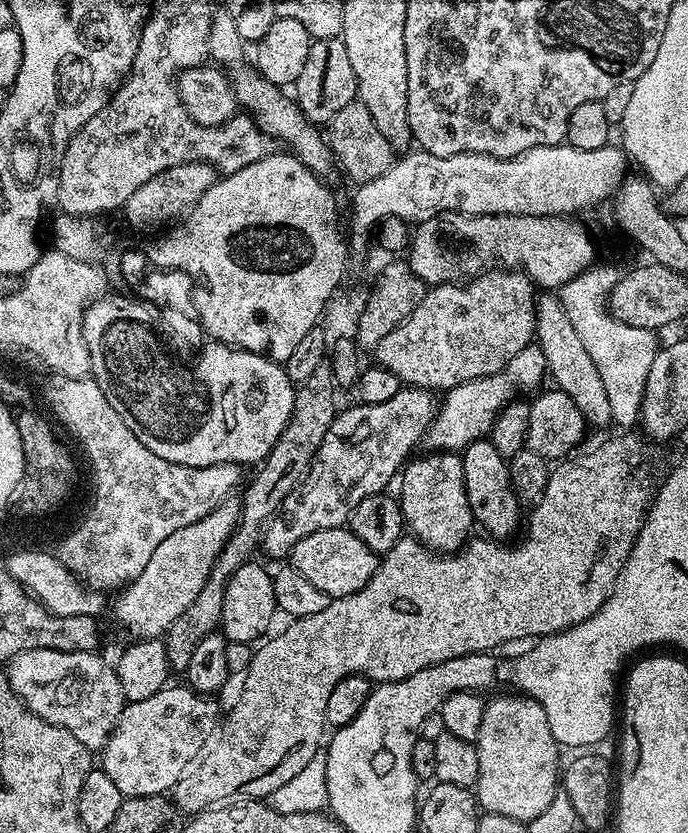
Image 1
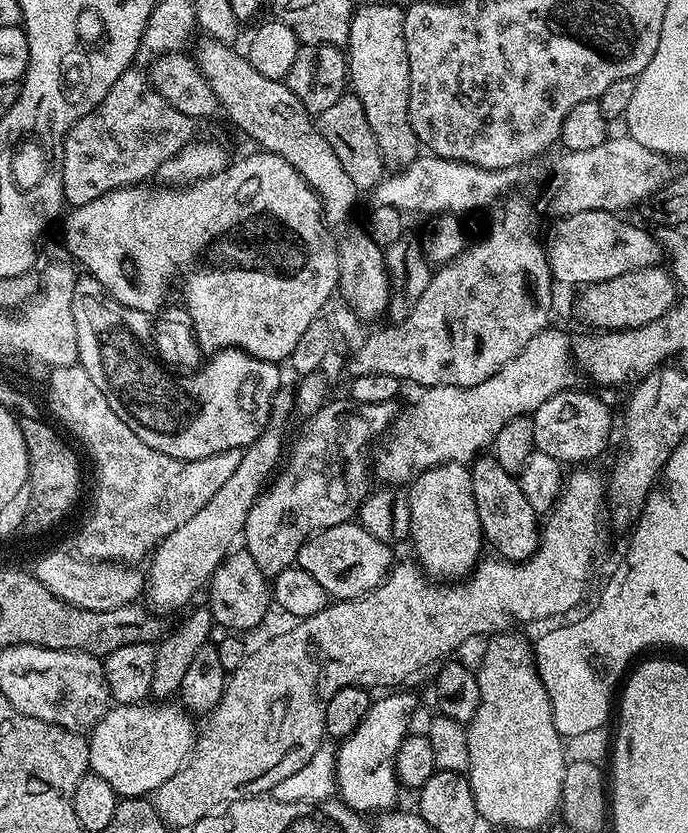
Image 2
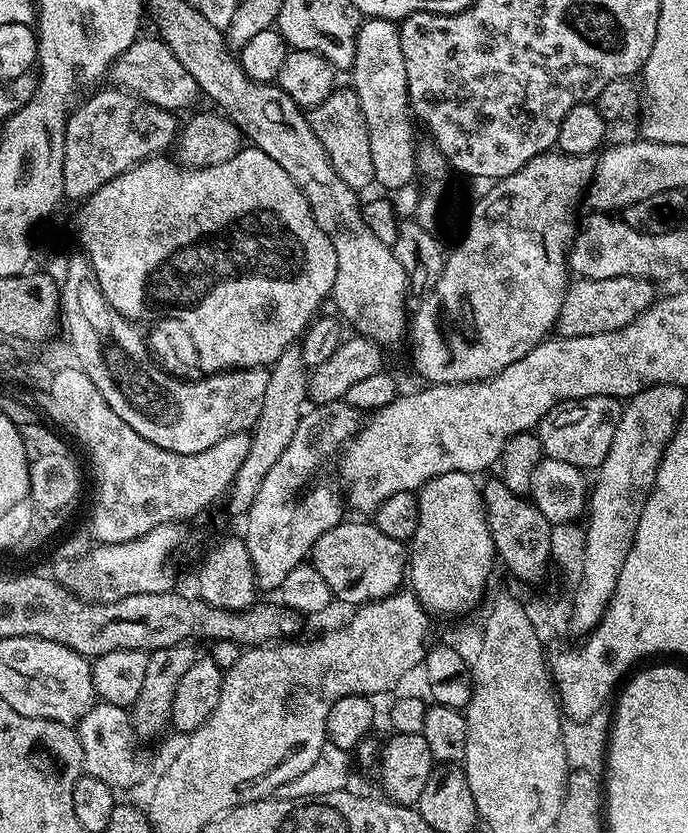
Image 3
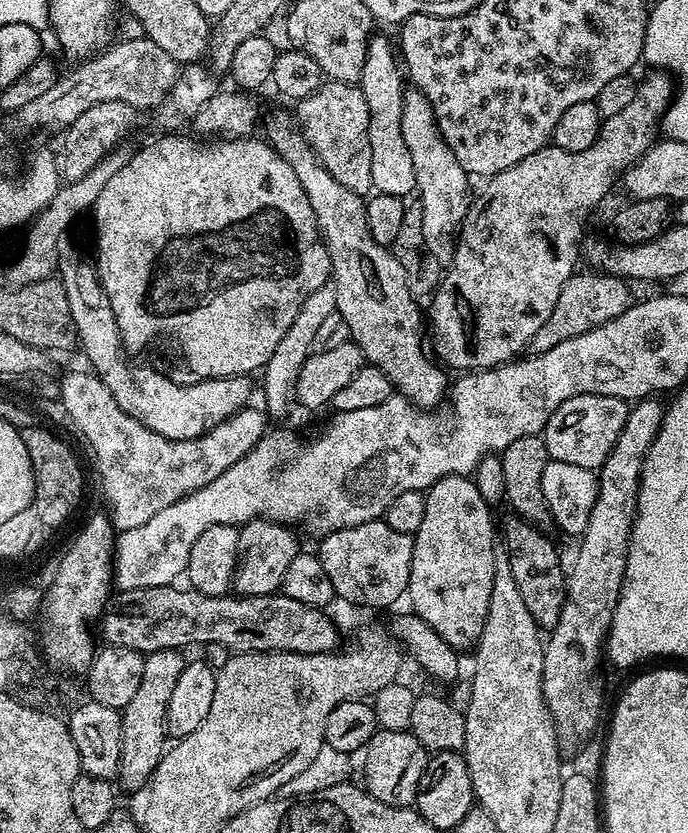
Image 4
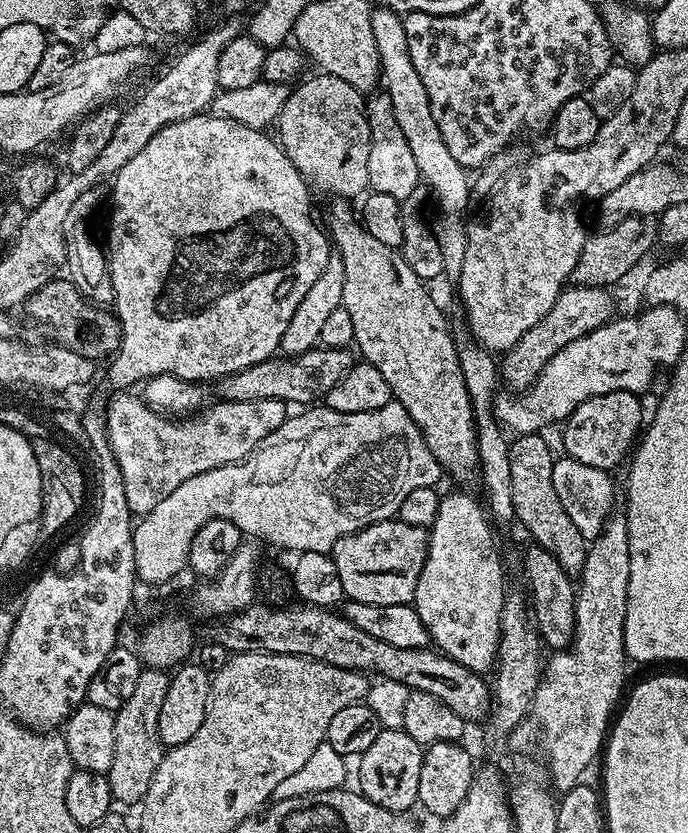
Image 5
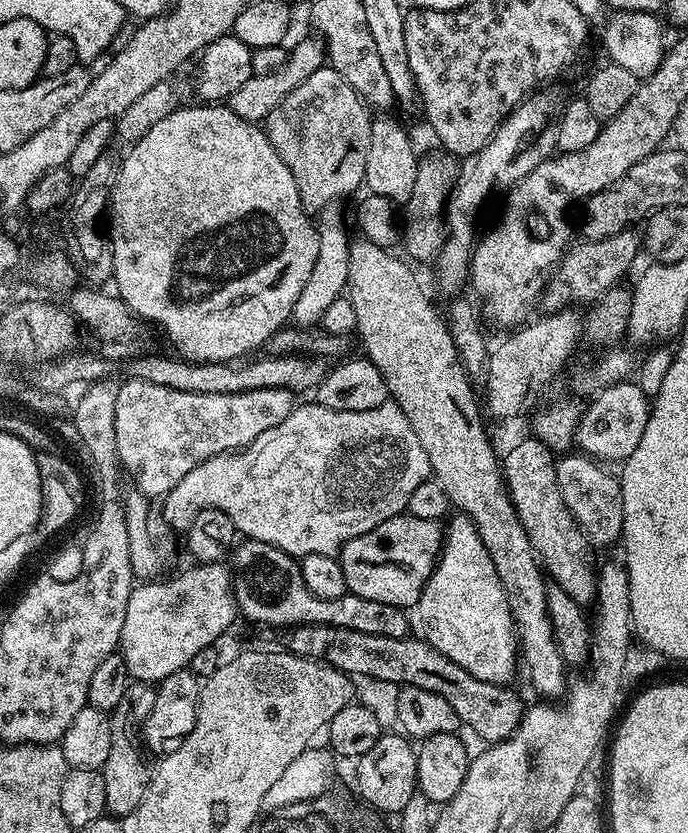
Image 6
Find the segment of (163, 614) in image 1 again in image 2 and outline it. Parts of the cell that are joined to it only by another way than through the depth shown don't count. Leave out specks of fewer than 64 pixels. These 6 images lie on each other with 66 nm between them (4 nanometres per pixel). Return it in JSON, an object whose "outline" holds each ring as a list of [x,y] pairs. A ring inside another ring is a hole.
{"outline":[[[291,391],[277,392],[272,403],[272,417],[268,419],[263,434],[241,451],[238,470],[234,470],[234,474],[220,487],[218,494],[214,494],[214,498],[210,498],[210,502],[206,502],[206,506],[202,506],[202,510],[198,510],[194,518],[182,522],[182,526],[178,526],[174,534],[156,545],[150,556],[152,565],[146,568],[146,600],[153,609],[169,614],[175,608],[182,607],[199,588],[201,591],[207,585],[216,567],[237,547],[254,502],[273,479],[279,462],[281,465],[286,452],[284,427],[287,426],[288,419],[294,416],[295,407],[296,398]]]}

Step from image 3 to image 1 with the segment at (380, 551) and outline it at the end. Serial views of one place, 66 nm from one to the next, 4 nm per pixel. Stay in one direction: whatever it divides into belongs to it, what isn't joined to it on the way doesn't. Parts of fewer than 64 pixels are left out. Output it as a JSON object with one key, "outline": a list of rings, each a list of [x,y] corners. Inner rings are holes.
{"outline":[[[347,526],[306,534],[306,538],[302,538],[290,553],[291,568],[298,570],[298,574],[303,574],[330,598],[349,596],[362,590],[375,574],[377,563],[377,553],[372,552],[370,546],[366,546],[366,542],[362,542],[362,538],[355,536]]]}

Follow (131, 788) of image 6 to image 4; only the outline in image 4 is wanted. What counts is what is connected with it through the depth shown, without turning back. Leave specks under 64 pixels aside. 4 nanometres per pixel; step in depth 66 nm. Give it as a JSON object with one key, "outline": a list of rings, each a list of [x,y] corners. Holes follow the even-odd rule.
{"outline":[[[167,648],[166,650],[158,650],[157,652],[149,652],[146,656],[144,673],[142,674],[142,686],[138,686],[134,698],[130,698],[130,702],[120,712],[120,770],[118,773],[119,787],[124,788],[140,788],[151,781],[154,770],[158,766],[158,762],[166,751],[166,743],[169,739],[168,723],[166,722],[166,706],[170,706],[170,694],[174,690],[174,686],[178,682],[178,674],[182,674],[186,663],[186,656],[183,651],[175,648]]]}

